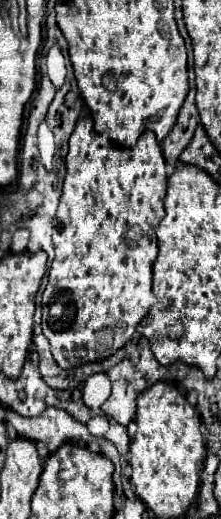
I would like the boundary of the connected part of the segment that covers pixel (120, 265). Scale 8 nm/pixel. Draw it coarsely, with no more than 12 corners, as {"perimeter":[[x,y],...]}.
{"perimeter":[[70,135],[42,295],[68,371],[154,303],[160,143]]}

